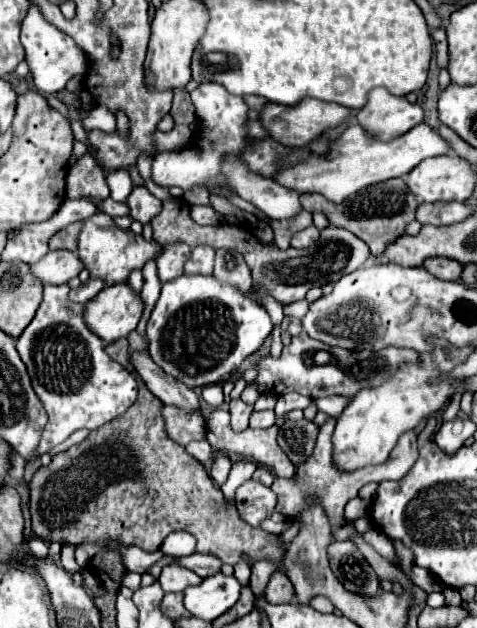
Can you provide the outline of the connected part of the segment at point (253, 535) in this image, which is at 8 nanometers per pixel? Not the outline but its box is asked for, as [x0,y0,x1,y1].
[29,384,283,570]

